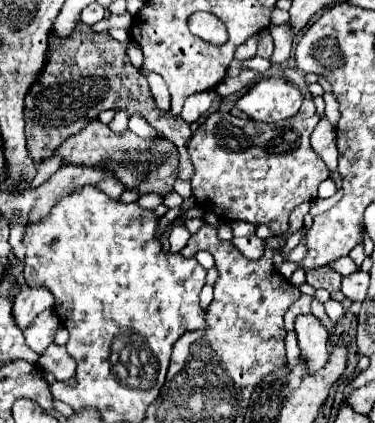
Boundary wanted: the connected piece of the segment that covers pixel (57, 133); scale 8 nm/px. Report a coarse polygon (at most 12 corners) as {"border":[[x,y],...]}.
{"border":[[78,23],[26,95],[34,163],[106,109],[142,115],[192,177],[190,125],[160,113],[126,43]]}

